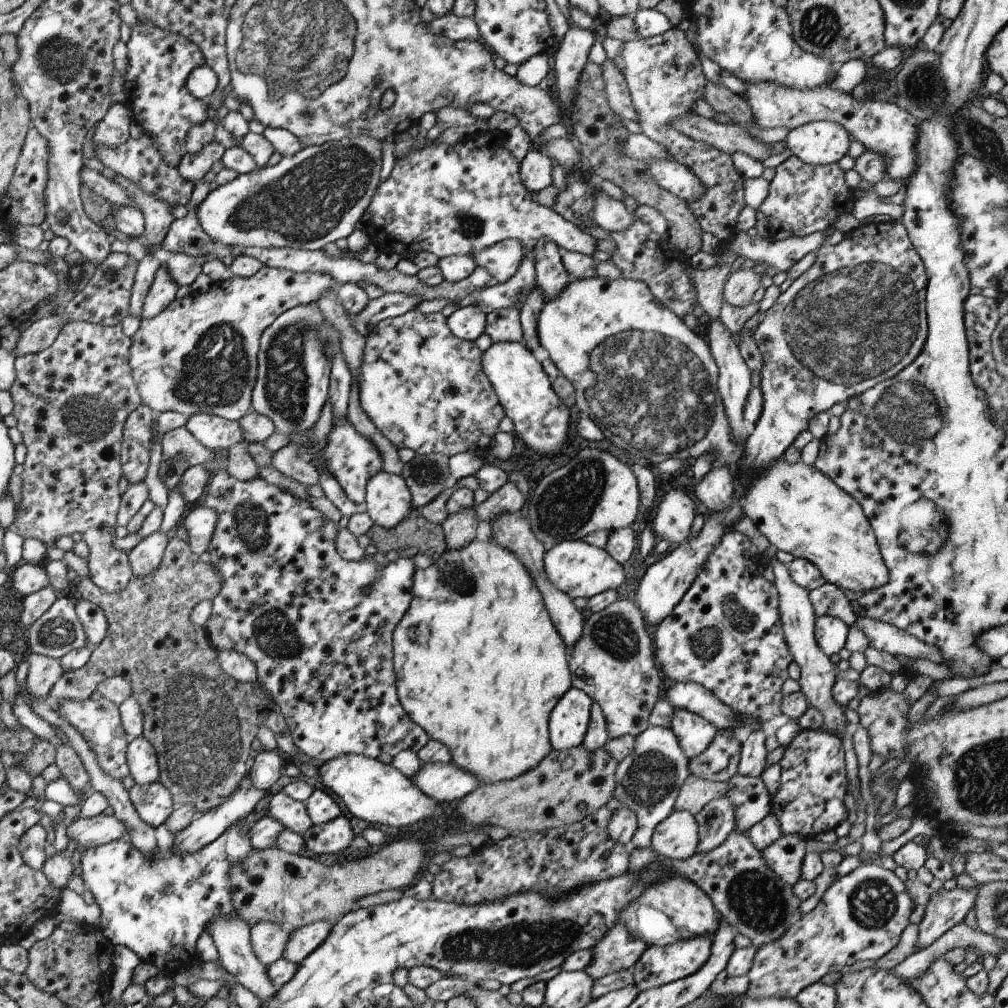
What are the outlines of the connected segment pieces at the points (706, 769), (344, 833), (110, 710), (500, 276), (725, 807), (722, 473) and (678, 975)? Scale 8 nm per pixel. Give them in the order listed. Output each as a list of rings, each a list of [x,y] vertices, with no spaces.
[[[718,729],[707,750],[689,762],[689,772],[696,778],[728,782],[738,773],[741,750],[733,730]]]
[[[342,815],[325,824],[314,825],[302,838],[311,856],[342,852],[354,840],[350,822]]]
[[[102,697],[100,700],[68,701],[61,707],[55,706],[55,708],[59,710],[60,716],[64,716],[80,732],[84,740],[94,748],[94,752],[98,756],[98,764],[100,764],[100,768],[106,774],[110,774],[112,778],[120,780],[130,774],[128,747],[131,739],[125,732],[124,719],[121,717],[120,706]]]
[[[507,239],[474,256],[477,266],[486,268],[492,276],[493,283],[504,284],[508,282],[520,268],[523,254],[524,242],[517,239]]]
[[[728,796],[710,800],[698,814],[695,815],[698,822],[699,840],[697,852],[710,852],[718,848],[728,834],[735,830],[736,806],[728,800]]]
[[[714,466],[700,482],[692,482],[692,497],[708,510],[718,512],[732,504],[734,476],[728,466]]]
[[[696,936],[664,947],[650,945],[632,967],[634,985],[639,991],[646,991],[696,974],[710,958],[711,940],[708,936]]]

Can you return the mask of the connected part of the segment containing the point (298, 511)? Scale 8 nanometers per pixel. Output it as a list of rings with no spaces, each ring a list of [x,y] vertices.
[[[222,449],[213,452],[216,456],[208,465],[210,470],[208,488],[206,488],[201,499],[202,506],[212,508],[218,514],[218,524],[216,524],[216,530],[214,530],[214,536],[207,551],[212,557],[211,566],[214,566],[222,576],[220,593],[213,599],[212,614],[204,625],[212,647],[216,652],[227,649],[236,650],[236,652],[248,656],[254,662],[258,682],[262,684],[262,688],[266,688],[270,692],[272,700],[278,704],[278,708],[280,708],[290,729],[294,745],[305,758],[320,760],[324,763],[348,754],[377,759],[380,754],[388,754],[388,756],[394,757],[398,752],[404,750],[412,750],[418,753],[428,743],[429,737],[418,724],[410,719],[399,702],[396,674],[394,674],[392,662],[392,634],[398,626],[398,622],[409,610],[413,600],[413,577],[417,570],[413,558],[401,556],[394,562],[384,561],[382,557],[373,558],[369,556],[358,561],[345,560],[337,552],[338,530],[336,530],[336,524],[332,520],[324,518],[324,514],[320,510],[312,508],[310,502],[296,498],[290,491],[285,491],[282,487],[274,486],[274,484],[268,484],[260,475],[254,480],[248,480],[248,482],[236,480],[226,470],[229,452]]]

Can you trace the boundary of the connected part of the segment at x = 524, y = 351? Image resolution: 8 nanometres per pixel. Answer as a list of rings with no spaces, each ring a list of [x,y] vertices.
[[[493,342],[482,354],[482,368],[504,415],[514,423],[515,437],[534,450],[537,458],[556,456],[568,440],[570,410],[554,394],[550,378],[532,351],[520,342]]]

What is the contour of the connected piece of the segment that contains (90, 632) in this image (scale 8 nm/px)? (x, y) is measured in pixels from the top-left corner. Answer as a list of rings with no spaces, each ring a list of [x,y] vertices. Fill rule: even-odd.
[[[88,599],[78,601],[75,610],[88,643],[91,646],[101,644],[109,631],[109,622],[104,610]]]

